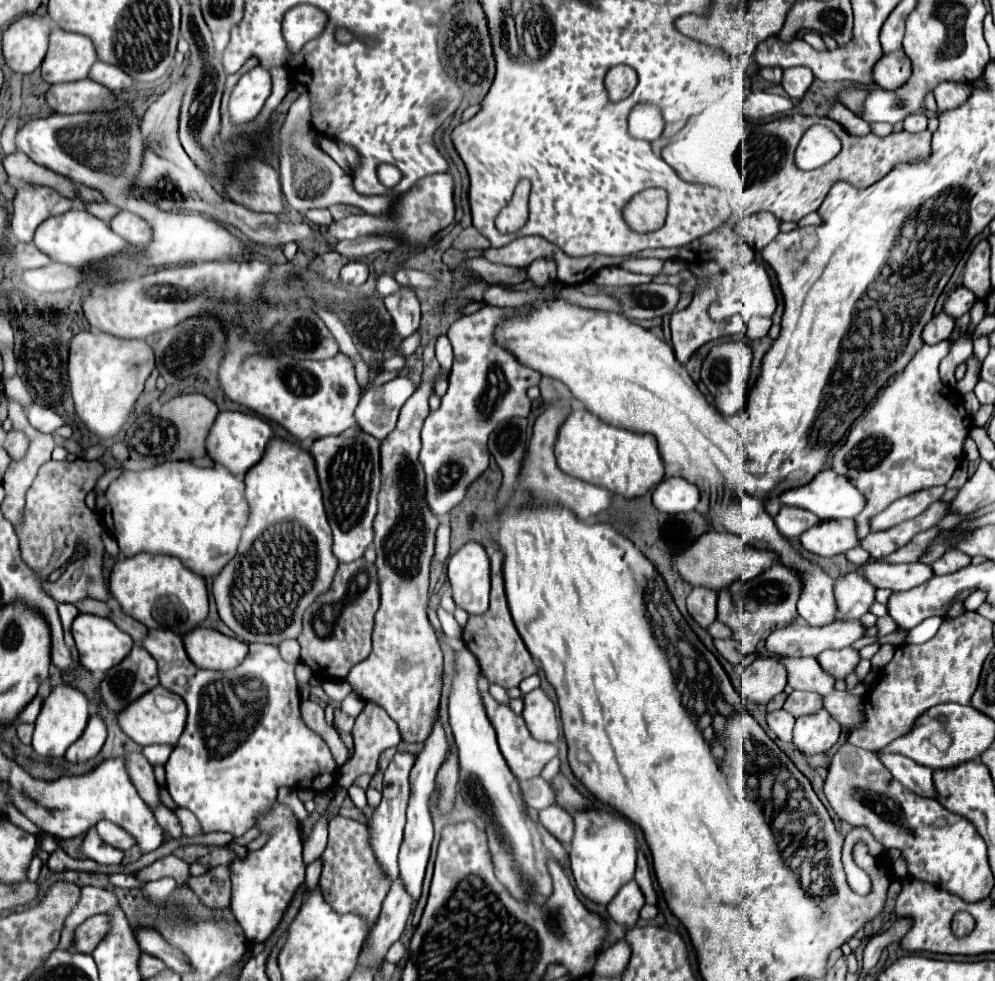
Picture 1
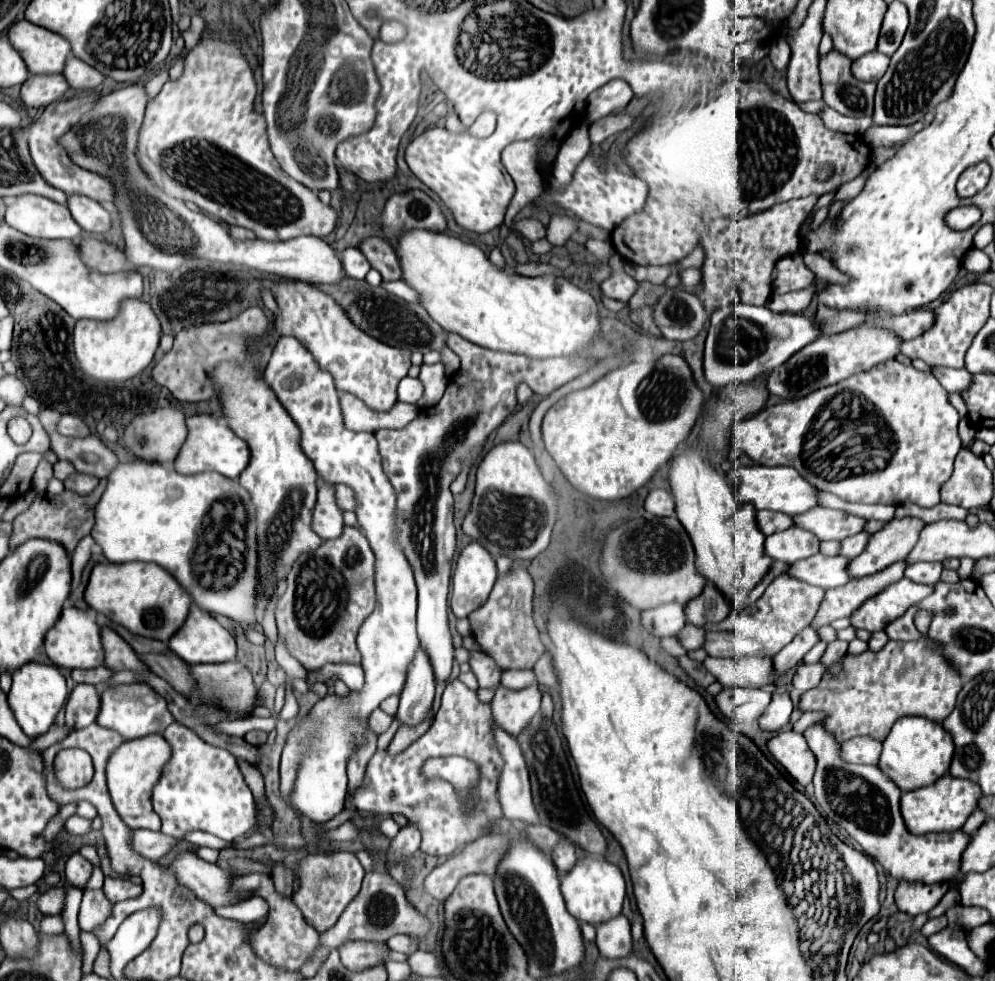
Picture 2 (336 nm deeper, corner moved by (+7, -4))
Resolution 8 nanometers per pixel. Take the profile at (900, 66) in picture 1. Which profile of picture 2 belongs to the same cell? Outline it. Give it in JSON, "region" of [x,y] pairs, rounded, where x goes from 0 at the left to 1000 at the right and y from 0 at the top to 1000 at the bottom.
{"region":[[[877,51],[877,53],[861,59],[855,65],[855,71],[857,71],[857,77],[861,77],[861,82],[881,84],[889,75],[891,67],[893,67],[893,59],[887,57],[885,53],[881,53],[881,51]]]}

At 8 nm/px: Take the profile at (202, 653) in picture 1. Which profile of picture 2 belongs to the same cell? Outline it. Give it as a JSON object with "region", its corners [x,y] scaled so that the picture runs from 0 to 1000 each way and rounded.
{"region":[[[192,618],[186,636],[170,652],[170,661],[188,677],[236,673],[234,648],[200,618]]]}

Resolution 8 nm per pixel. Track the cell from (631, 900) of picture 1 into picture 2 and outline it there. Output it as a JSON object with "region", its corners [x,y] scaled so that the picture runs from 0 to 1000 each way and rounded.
{"region":[[[624,932],[608,942],[602,942],[600,944],[600,964],[602,964],[604,975],[612,975],[612,977],[630,975],[636,966],[632,938]]]}

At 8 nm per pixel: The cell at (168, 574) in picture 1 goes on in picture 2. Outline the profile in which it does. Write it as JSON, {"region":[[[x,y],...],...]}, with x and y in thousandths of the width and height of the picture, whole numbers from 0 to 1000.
{"region":[[[148,573],[97,575],[91,583],[83,610],[95,624],[106,626],[112,634],[134,646],[164,652],[166,656],[182,640],[192,618],[190,606],[168,581]]]}

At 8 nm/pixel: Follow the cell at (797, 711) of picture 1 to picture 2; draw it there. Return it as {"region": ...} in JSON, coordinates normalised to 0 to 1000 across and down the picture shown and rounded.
{"region":[[[823,738],[811,742],[809,752],[821,773],[817,799],[825,828],[849,844],[851,850],[863,858],[869,871],[883,879],[902,897],[926,897],[930,901],[942,901],[954,899],[964,889],[966,871],[976,852],[968,850],[966,846],[928,852],[912,848],[904,828],[906,805],[881,781],[861,781],[847,777],[843,773],[841,754]]]}

